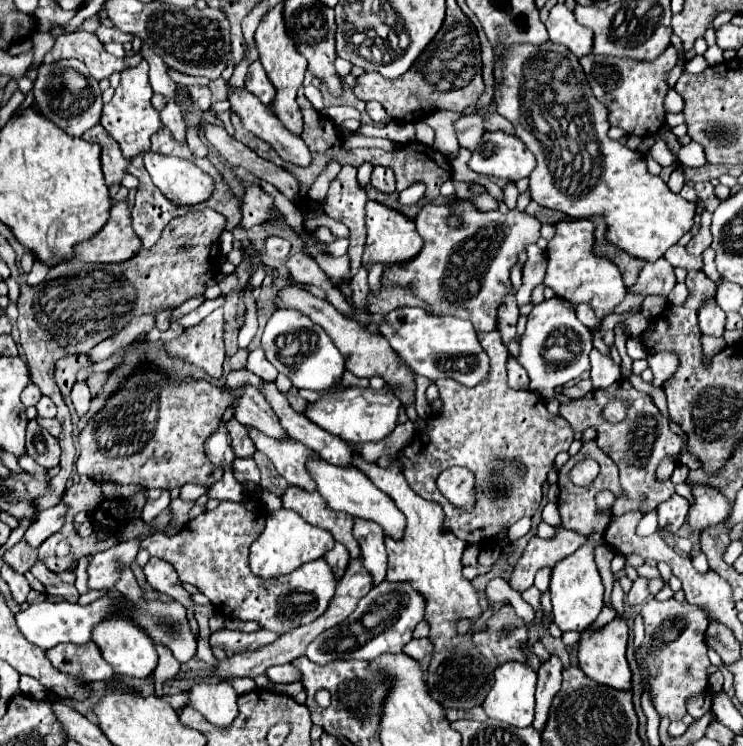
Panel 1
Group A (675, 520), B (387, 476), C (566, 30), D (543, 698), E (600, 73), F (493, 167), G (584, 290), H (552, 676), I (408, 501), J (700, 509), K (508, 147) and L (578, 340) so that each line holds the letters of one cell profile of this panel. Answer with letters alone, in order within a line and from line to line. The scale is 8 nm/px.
A
B I
C
D H
E
F K
G
J
L

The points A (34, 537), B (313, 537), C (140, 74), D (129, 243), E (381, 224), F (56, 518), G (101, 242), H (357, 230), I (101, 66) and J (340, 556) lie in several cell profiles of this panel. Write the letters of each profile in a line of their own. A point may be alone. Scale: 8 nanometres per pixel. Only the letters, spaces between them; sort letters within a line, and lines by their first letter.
A F
B
C
D G
E
H
I
J

